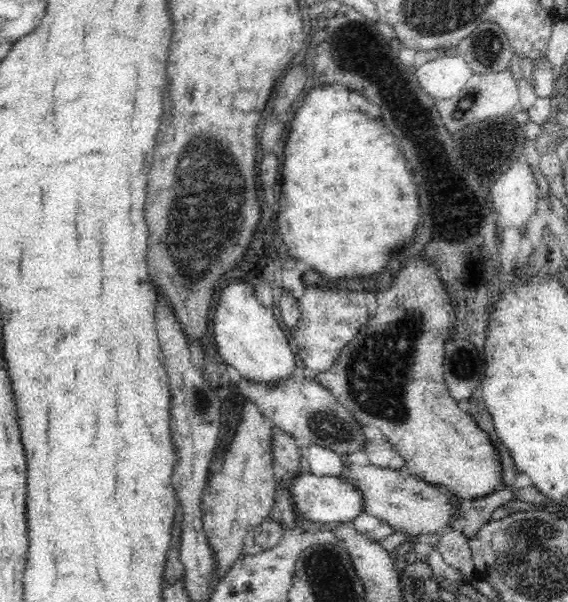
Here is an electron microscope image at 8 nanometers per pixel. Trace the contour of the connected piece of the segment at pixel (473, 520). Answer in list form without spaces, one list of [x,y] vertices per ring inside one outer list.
[[[505,486],[499,491],[491,492],[489,496],[483,496],[477,501],[470,502],[465,511],[462,535],[468,537],[470,541],[472,535],[490,520],[490,515],[495,509],[501,508],[505,503],[513,500],[515,500],[513,486]]]

